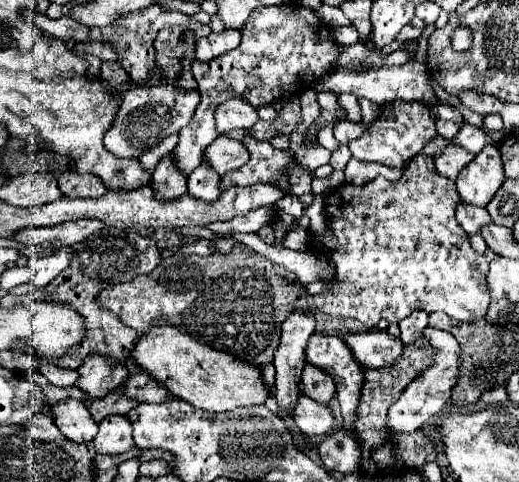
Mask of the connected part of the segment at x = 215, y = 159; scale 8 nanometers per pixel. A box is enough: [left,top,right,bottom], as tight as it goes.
[205,135,249,175]

